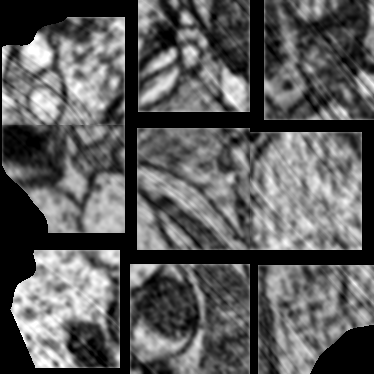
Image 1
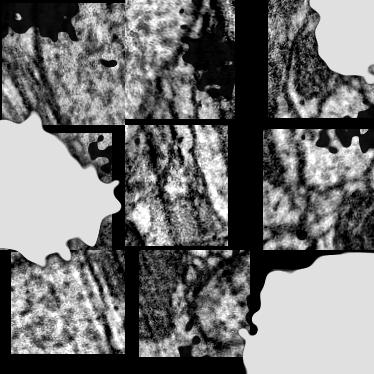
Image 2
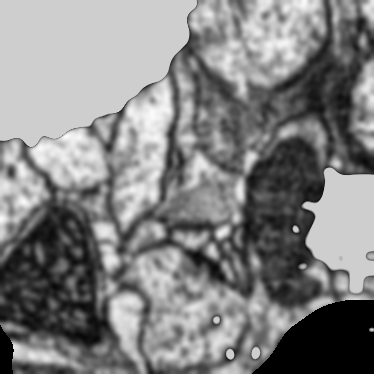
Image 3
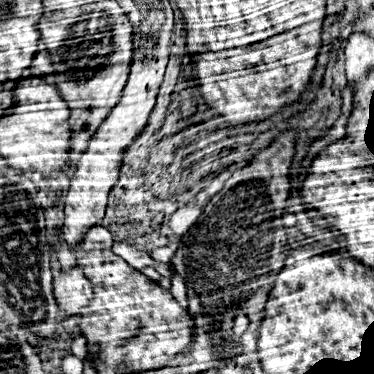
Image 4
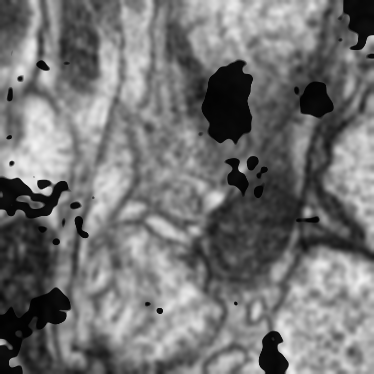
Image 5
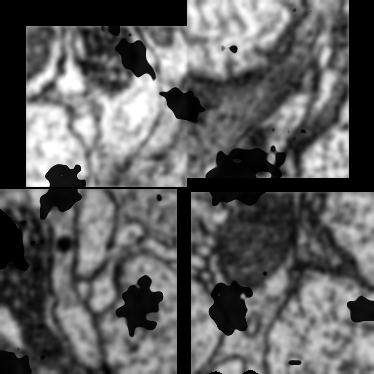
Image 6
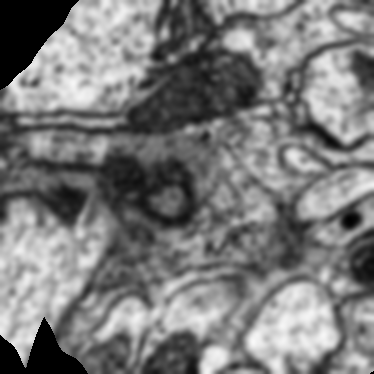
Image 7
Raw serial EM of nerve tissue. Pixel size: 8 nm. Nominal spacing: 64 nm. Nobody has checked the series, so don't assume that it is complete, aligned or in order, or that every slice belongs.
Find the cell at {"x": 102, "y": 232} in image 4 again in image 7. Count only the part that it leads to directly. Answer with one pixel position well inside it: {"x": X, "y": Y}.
{"x": 297, "y": 158}

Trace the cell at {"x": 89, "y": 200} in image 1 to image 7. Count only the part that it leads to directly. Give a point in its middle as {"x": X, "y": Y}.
{"x": 295, "y": 329}

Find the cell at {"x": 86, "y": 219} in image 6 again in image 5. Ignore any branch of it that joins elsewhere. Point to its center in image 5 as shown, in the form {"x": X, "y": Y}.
{"x": 111, "y": 185}

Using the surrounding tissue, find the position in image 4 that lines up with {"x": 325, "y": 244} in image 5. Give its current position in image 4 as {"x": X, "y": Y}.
{"x": 310, "y": 251}

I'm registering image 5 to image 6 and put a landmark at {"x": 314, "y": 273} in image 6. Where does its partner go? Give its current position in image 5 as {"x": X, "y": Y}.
{"x": 322, "y": 249}

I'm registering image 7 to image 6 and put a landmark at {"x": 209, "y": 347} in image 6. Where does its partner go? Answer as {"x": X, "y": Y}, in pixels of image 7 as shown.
{"x": 347, "y": 52}

